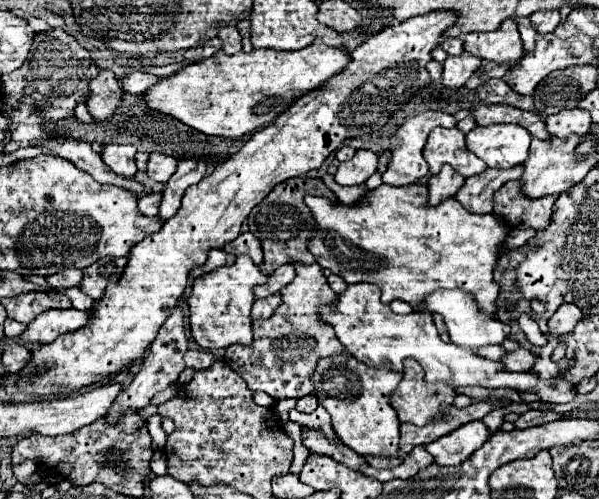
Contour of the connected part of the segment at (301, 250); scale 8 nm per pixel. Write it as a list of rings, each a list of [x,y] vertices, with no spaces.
[[[299,177],[299,179],[289,179],[281,185],[277,185],[277,189],[273,189],[269,193],[269,197],[265,197],[257,207],[253,207],[253,211],[249,215],[249,229],[261,241],[261,247],[263,247],[265,259],[263,259],[261,269],[267,275],[271,275],[277,267],[281,267],[285,263],[301,263],[301,265],[317,263],[315,255],[307,247],[311,237],[317,233],[317,221],[313,219],[309,207],[303,201],[305,195],[319,195],[319,197],[325,197],[325,199],[337,203],[335,193],[331,189],[327,189],[327,185],[321,179]]]

